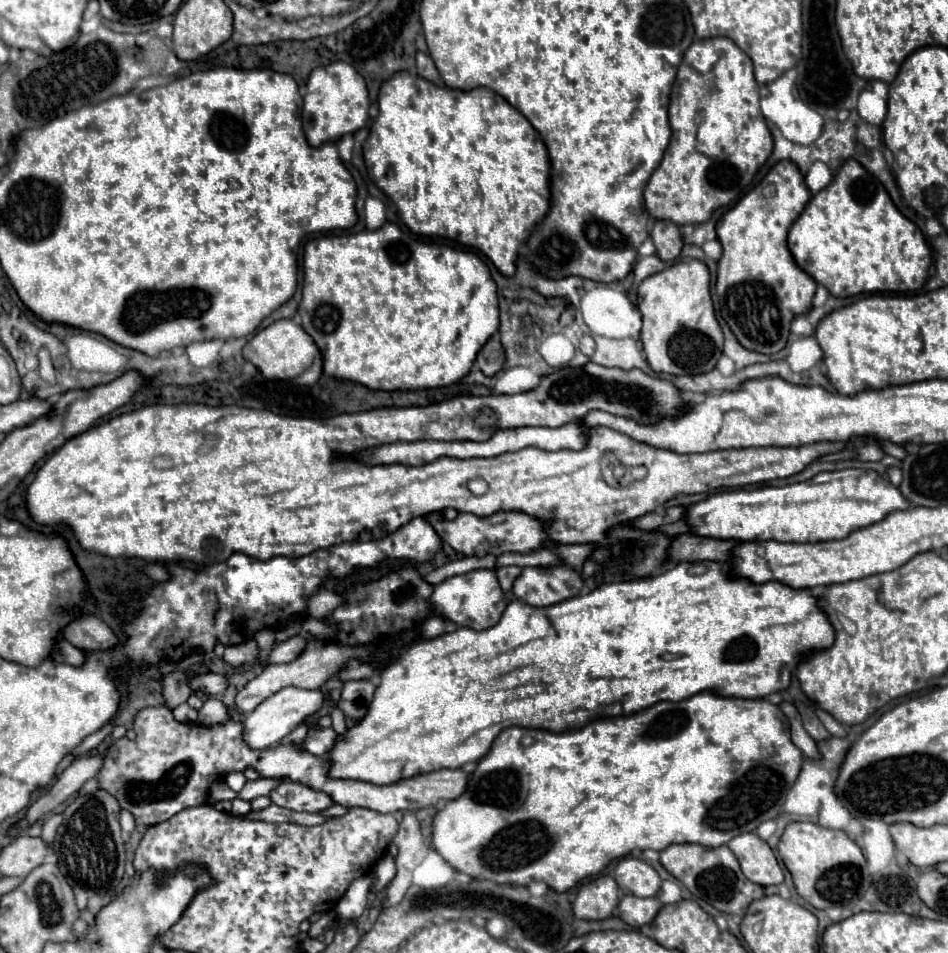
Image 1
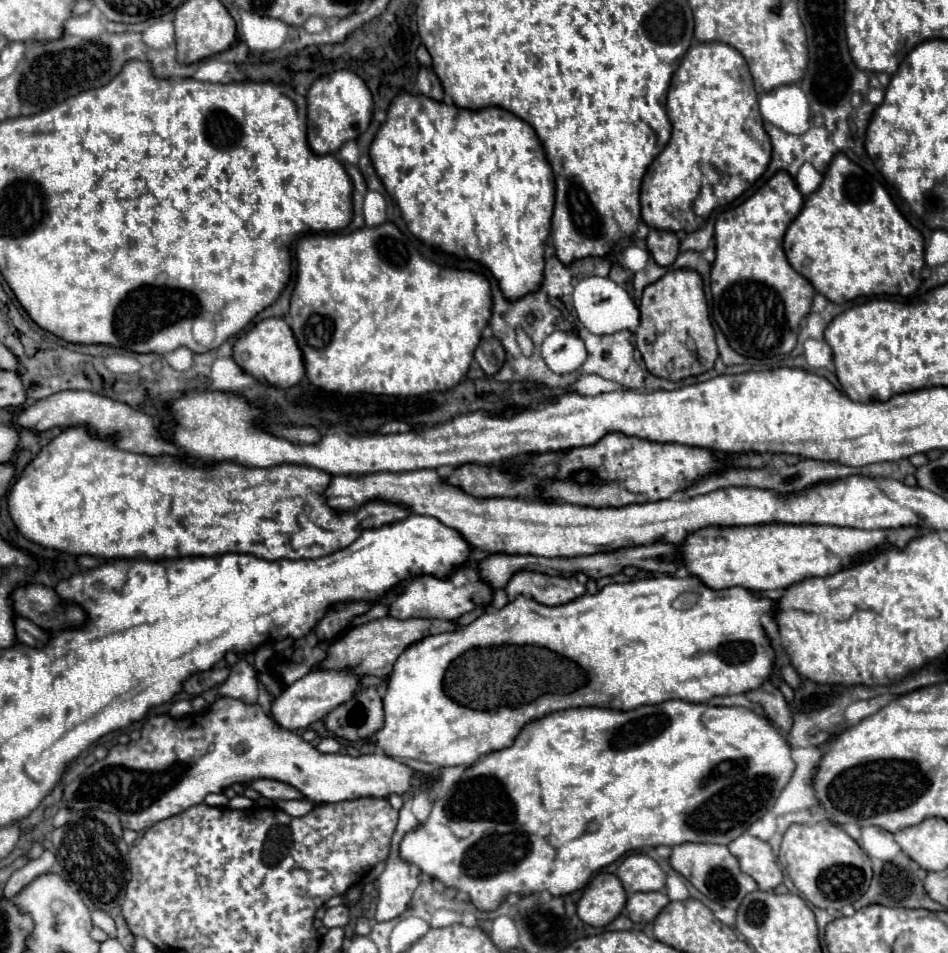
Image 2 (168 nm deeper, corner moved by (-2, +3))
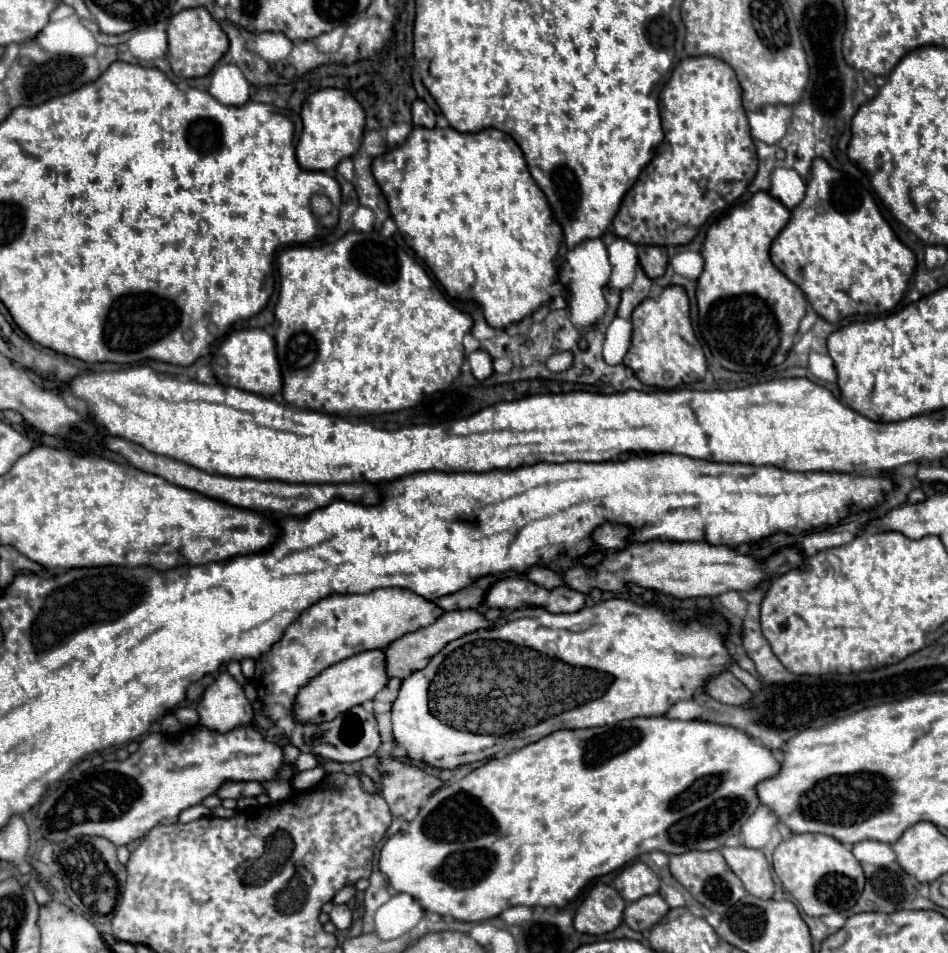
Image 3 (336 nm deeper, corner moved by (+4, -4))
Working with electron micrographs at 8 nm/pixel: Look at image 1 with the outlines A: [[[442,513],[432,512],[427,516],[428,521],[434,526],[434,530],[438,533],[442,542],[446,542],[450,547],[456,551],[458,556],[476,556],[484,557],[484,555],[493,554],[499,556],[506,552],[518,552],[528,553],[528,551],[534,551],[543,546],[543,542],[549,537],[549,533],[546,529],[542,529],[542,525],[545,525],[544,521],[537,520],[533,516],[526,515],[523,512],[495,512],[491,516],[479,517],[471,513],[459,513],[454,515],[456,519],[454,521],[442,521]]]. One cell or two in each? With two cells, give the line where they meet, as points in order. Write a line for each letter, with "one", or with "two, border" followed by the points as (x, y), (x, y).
A: one

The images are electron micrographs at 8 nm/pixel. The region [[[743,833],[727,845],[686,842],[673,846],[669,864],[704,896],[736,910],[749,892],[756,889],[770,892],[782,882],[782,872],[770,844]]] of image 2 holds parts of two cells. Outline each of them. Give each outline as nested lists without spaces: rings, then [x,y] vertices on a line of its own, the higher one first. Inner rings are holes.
[[[743,833],[727,844],[728,848],[738,859],[742,872],[755,880],[758,889],[770,892],[782,882],[782,872],[776,864],[772,848],[768,842]]]
[[[686,842],[673,846],[671,851],[669,864],[672,868],[704,896],[726,908],[736,910],[749,892],[758,889],[755,880],[742,872],[738,859],[732,855],[728,845]]]

